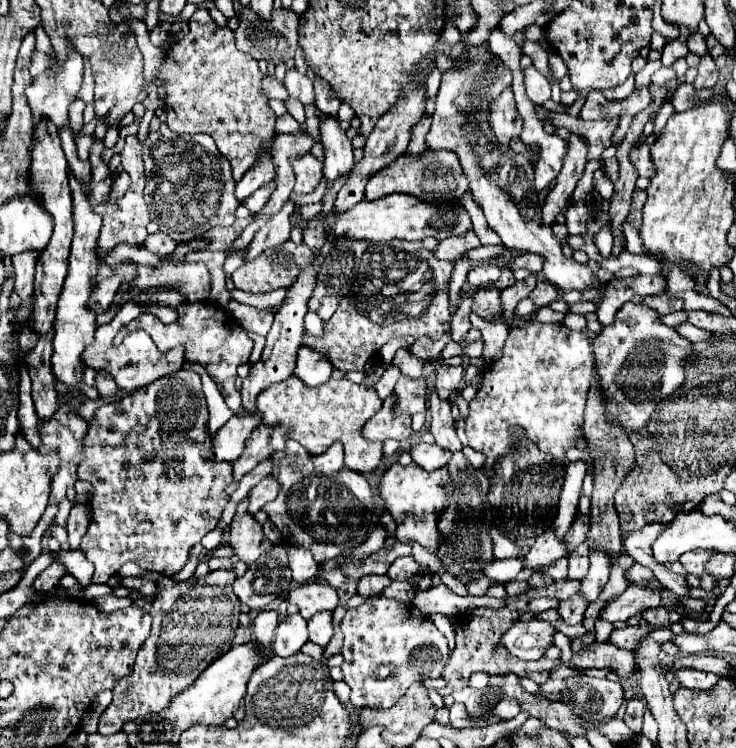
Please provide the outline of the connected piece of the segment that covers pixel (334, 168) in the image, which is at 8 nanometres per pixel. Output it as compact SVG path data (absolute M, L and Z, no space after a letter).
M336 116L320 118L320 144L324 146L324 176L328 184L340 174L346 174L354 166L352 144L346 132L340 128Z

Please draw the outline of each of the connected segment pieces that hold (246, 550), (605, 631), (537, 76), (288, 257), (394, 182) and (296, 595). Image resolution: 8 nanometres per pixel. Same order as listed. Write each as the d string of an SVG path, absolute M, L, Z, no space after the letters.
M248 498L238 504L236 516L230 524L230 546L234 548L234 554L248 566L272 550L272 542L262 532L262 524L248 512Z
M598 614L598 618L596 618L596 640L606 642L610 638L612 630L614 630L614 624L604 620L604 618L600 618L600 614Z
M534 66L524 70L524 86L532 104L544 104L546 100L550 100L550 84Z
M288 240L284 246L280 246L280 250L266 250L264 254L260 254L258 258L246 262L242 268L238 268L232 274L234 286L244 290L244 292L272 292L276 288L288 288L292 286L292 282L296 282L298 272L302 270L302 266L306 266L312 260L312 250L302 242L302 244L294 244L292 240Z
M426 150L416 156L402 154L390 166L376 172L366 186L366 198L376 200L376 198L382 198L384 194L408 192L408 194L416 194L418 198L424 198L428 202L446 202L452 198L460 198L466 192L466 188L468 188L468 180L464 176L458 156L454 152Z
M314 582L302 584L300 588L288 592L288 600L300 608L300 614L306 620L310 620L316 612L322 612L322 610L332 612L340 602L338 592L332 586L322 586Z

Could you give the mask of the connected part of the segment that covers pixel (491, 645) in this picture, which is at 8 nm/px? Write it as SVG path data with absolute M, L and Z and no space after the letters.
M512 580L512 582L506 582L504 584L508 596L506 596L506 604L502 608L476 608L472 610L468 616L464 618L454 618L454 632L456 632L456 646L452 650L452 656L448 660L448 666L444 668L444 678L448 680L446 689L440 690L440 695L447 696L451 690L458 690L458 688L466 688L468 686L468 680L472 674L476 672L486 672L490 676L494 674L506 674L506 672L512 672L516 676L524 676L524 678L530 678L534 680L536 684L544 684L552 670L558 668L558 666L564 666L562 660L550 660L550 658L540 658L538 662L524 662L524 660L518 660L516 656L512 656L506 646L502 646L502 634L514 624L520 620L522 614L528 612L528 598L526 598L526 592L530 590L530 584L528 582L518 582L518 580Z

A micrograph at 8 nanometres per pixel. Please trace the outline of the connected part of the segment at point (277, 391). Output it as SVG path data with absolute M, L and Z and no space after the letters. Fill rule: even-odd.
M292 376L288 382L280 382L280 386L270 386L268 390L260 392L256 406L262 414L262 424L252 430L242 455L233 464L234 482L240 482L244 474L248 474L258 462L266 460L272 452L284 450L288 438L300 442L308 454L322 454L338 440L344 444L346 466L360 474L372 472L382 460L382 444L368 442L362 436L362 426L366 420L382 408L374 388L368 390L366 386L350 380L332 380L312 390L304 386L300 378ZM272 422L278 422L278 426L272 428Z

